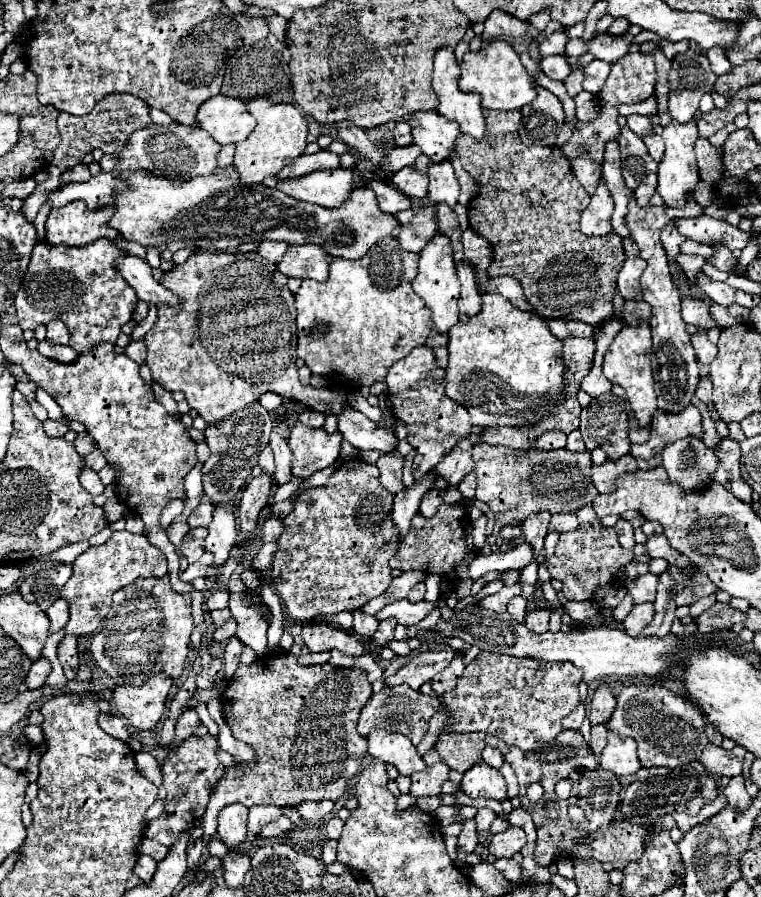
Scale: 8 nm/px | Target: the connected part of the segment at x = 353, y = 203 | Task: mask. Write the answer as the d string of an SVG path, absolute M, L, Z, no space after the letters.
M101 171L99 175L91 177L87 183L71 183L57 191L53 191L47 199L51 207L63 207L73 201L85 201L89 209L113 205L115 213L109 225L117 229L123 239L137 241L143 247L157 247L159 251L179 251L183 247L199 247L203 251L231 251L239 247L245 241L251 241L253 237L265 235L269 231L271 241L285 241L289 245L293 243L315 243L321 245L331 257L343 257L343 259L359 259L363 257L371 245L379 243L385 237L395 237L399 233L399 223L395 215L383 213L377 207L375 193L369 187L357 187L351 191L349 199L341 207L325 209L311 203L301 203L289 195L283 195L275 187L267 185L245 185L239 179L237 171L231 171L227 175L207 175L207 177L193 177L193 179L167 179L167 177L155 177L145 171L135 173L123 173L121 177L113 177L107 171Z

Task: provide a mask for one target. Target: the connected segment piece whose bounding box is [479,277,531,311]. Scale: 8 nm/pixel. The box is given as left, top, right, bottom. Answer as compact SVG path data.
M497 277L497 279L489 279L487 283L483 283L479 287L481 293L499 293L503 297L507 297L517 309L523 311L531 311L531 305L527 303L525 295L523 295L523 287L517 279L513 277Z

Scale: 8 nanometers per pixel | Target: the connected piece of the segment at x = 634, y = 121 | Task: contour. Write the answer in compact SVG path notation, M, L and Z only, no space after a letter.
M633 115L631 119L629 119L629 125L627 125L633 133L637 133L639 137L643 137L643 135L647 135L649 131L651 131L651 121L645 117L645 115Z

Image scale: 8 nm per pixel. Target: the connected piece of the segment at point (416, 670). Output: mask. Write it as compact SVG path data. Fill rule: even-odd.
M427 651L427 653L413 655L403 669L399 669L393 677L385 681L385 685L405 683L417 691L423 683L433 681L433 677L439 671L443 671L453 657L455 657L455 651Z

